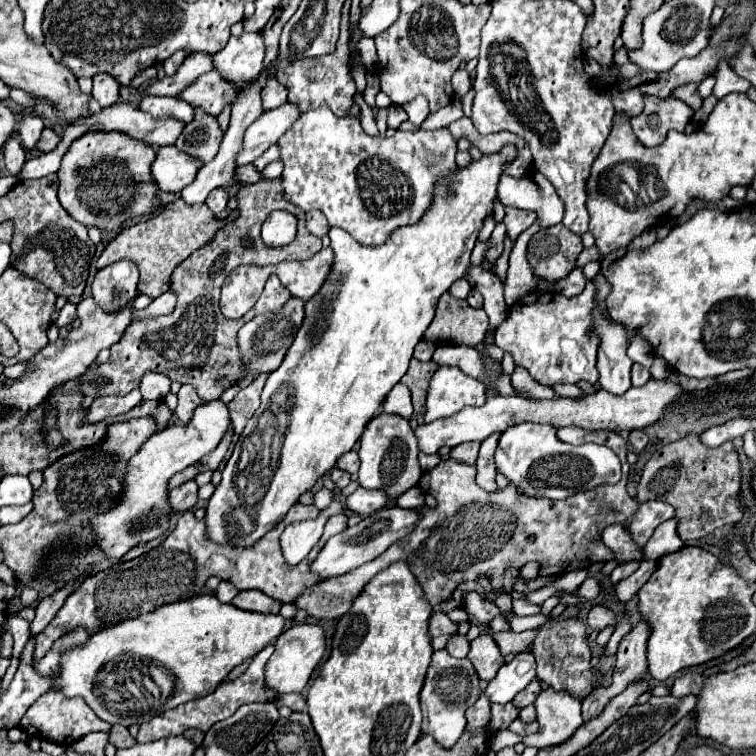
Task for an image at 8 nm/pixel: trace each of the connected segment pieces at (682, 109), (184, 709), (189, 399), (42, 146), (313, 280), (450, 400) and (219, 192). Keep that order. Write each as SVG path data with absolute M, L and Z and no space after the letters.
M669 97L663 103L659 99L647 99L645 105L645 111L631 121L633 133L645 147L663 143L671 129L683 131L693 117L693 109L675 97Z
M267 645L263 651L259 651L259 653L253 657L249 669L247 669L241 677L237 677L235 681L225 679L211 695L201 697L201 699L193 699L193 701L189 701L189 703L185 703L185 705L179 705L179 707L175 707L175 709L169 709L169 711L161 713L161 715L153 717L151 721L143 723L141 729L139 729L139 733L137 733L137 737L135 737L137 743L157 741L157 739L163 739L163 737L169 737L169 735L183 735L183 731L185 731L185 729L191 729L191 727L201 729L201 731L205 733L205 731L209 731L217 721L223 721L223 719L231 717L231 715L233 715L241 705L245 705L245 703L253 703L253 701L273 701L273 699L275 699L275 693L269 691L269 689L265 689L265 685L263 685L263 667L265 667L265 663L267 663L267 659L269 659L271 653L273 653L273 645Z
M183 385L181 391L177 393L177 397L179 397L179 405L177 405L175 415L179 417L179 421L189 423L193 411L195 411L195 407L203 405L203 399L195 393L195 389L193 389L191 385Z
M45 127L43 135L41 135L41 139L39 139L39 145L35 145L35 149L41 151L41 153L47 153L47 151L53 151L59 141L61 141L61 137L59 137L53 129L47 129L47 127Z
M327 247L307 261L283 261L275 267L275 273L281 279L283 287L287 287L293 297L307 301L325 283L331 265L333 265L333 249Z
M439 367L431 379L427 393L425 423L451 417L467 405L483 405L487 401L485 385L455 367Z
M213 189L213 191L209 193L209 197L205 199L207 207L211 207L213 213L221 213L221 211L227 207L227 201L229 201L227 189Z

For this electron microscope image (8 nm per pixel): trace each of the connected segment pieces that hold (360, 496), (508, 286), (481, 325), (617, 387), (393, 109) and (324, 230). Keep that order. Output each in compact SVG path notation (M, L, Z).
M359 487L355 493L351 493L347 497L345 509L351 513L357 513L357 515L371 515L371 513L383 509L385 505L387 505L385 491L369 491L369 489Z
M535 223L533 227L529 227L513 245L511 257L509 257L509 271L507 271L507 279L505 279L505 303L507 307L511 307L519 297L527 295L529 291L535 291L537 281L535 275L531 271L531 265L527 261L527 241L531 239L531 235L535 235L539 229L539 225Z
M445 293L439 299L433 323L425 331L425 339L435 343L457 343L475 347L485 339L487 329L489 319L483 309L473 309L467 301L455 299Z
M603 313L595 315L595 329L601 337L601 347L597 355L597 369L599 369L599 383L601 389L623 395L631 387L631 365L633 361L627 357L627 337L625 329L615 323L607 321Z
M391 105L389 107L389 117L387 117L387 125L397 129L403 121L407 121L407 113L399 107L399 105Z
M309 211L307 213L307 229L309 229L309 233L323 237L329 233L329 223L327 223L327 219L323 219L321 211Z

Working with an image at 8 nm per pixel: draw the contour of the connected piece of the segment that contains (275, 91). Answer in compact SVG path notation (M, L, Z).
M271 79L269 83L265 83L261 91L261 99L263 99L263 111L277 109L287 101L287 89L277 79Z

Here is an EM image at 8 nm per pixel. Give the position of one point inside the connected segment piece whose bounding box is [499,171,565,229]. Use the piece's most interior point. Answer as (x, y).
(533, 192)

